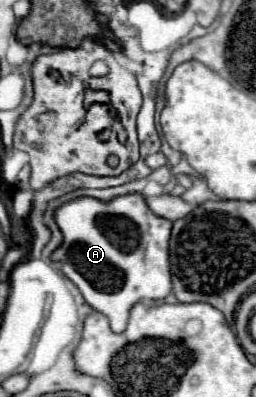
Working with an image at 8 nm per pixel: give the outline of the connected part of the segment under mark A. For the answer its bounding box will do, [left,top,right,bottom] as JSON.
[52,193,172,333]

